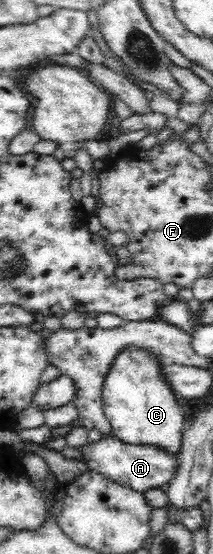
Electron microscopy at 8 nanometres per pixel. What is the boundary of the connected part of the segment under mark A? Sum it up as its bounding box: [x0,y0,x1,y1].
[76,437,177,492]

